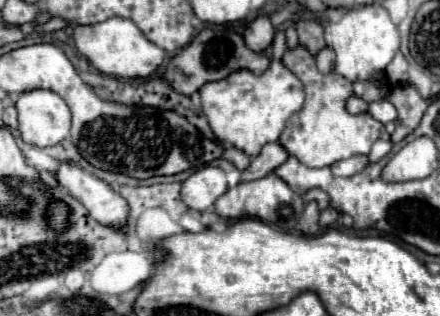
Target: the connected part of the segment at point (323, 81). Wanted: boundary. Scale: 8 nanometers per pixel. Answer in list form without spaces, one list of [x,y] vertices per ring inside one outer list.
[[[305,45],[287,49],[283,55],[283,65],[291,69],[305,85],[305,107],[303,113],[297,113],[287,121],[285,131],[279,137],[279,143],[297,157],[307,167],[329,167],[337,161],[349,159],[353,155],[369,155],[371,145],[377,139],[389,139],[383,123],[375,121],[369,113],[351,115],[345,109],[347,99],[353,95],[353,83],[337,73],[321,73],[315,67],[315,57]]]

